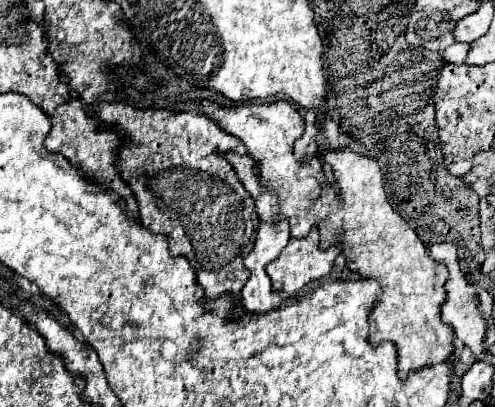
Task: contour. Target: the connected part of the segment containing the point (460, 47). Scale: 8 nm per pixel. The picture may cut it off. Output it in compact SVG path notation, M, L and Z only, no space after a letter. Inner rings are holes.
M454 43L454 45L450 45L448 49L440 51L440 55L442 55L442 57L448 61L448 63L462 65L462 63L466 61L468 51L470 51L470 47L468 47L468 45L464 45L464 43Z

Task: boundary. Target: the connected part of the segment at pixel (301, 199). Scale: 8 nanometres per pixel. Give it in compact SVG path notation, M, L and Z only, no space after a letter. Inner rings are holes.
M278 99L274 103L238 103L234 107L222 107L214 101L198 101L200 111L216 121L220 129L226 133L238 137L244 147L248 149L246 155L226 151L220 153L220 157L226 157L226 161L234 167L238 173L238 179L246 187L246 191L252 195L256 213L260 221L266 223L278 223L280 215L288 217L290 223L290 235L292 237L306 237L312 227L320 229L320 239L324 247L342 243L344 245L344 257L348 269L354 273L360 273L364 277L374 277L382 287L382 299L370 313L370 343L378 345L380 341L392 341L398 347L398 373L400 377L406 377L408 371L420 369L424 365L434 365L438 361L446 361L452 357L452 327L442 323L440 319L440 307L444 303L444 281L448 279L448 271L444 263L434 261L424 247L422 239L416 235L416 231L404 221L400 225L400 217L396 215L394 207L386 207L386 191L382 189L382 171L374 157L360 155L352 151L348 145L340 149L326 149L324 153L314 153L310 159L298 161L294 157L294 143L302 137L304 131L304 119L300 111L284 101ZM328 163L334 171L334 181L338 185L338 191L328 183L322 165Z

